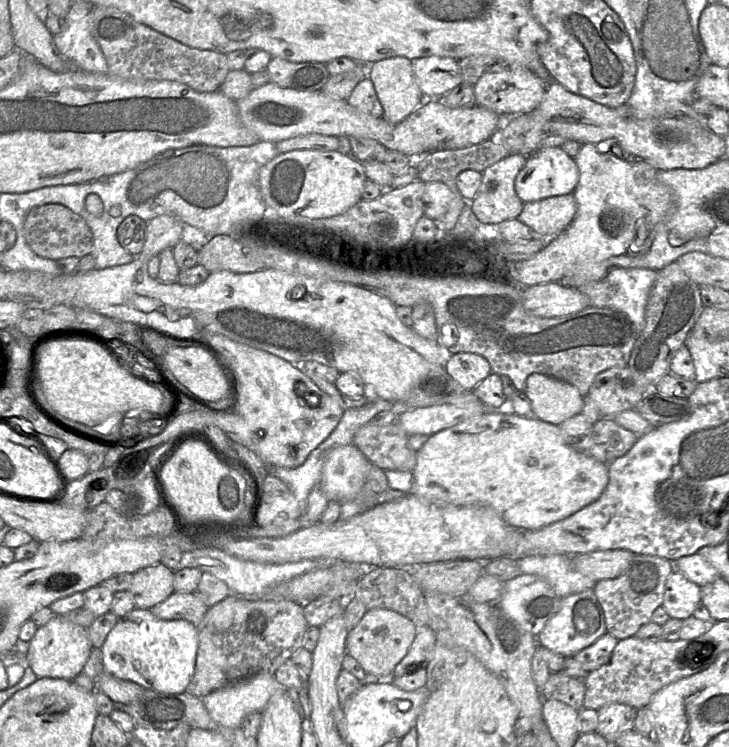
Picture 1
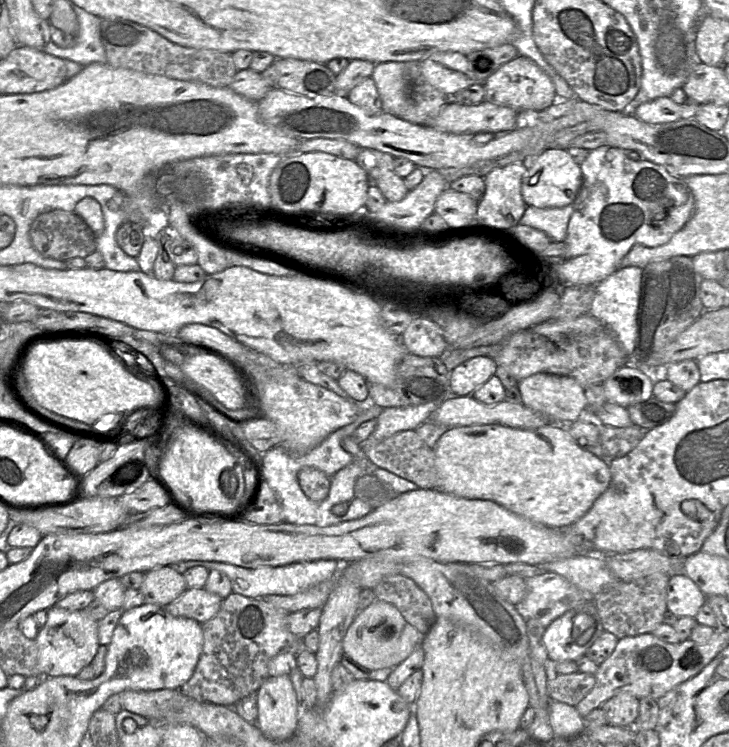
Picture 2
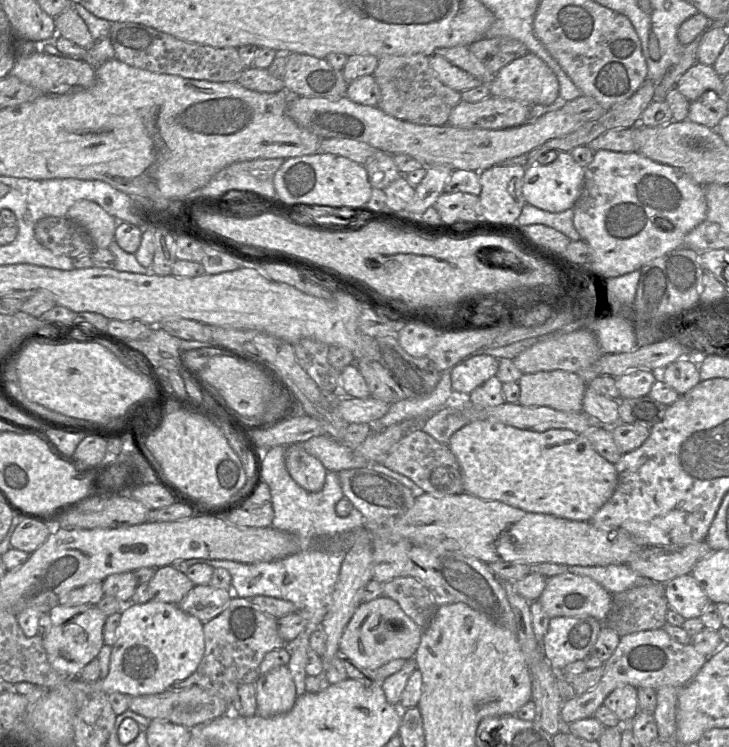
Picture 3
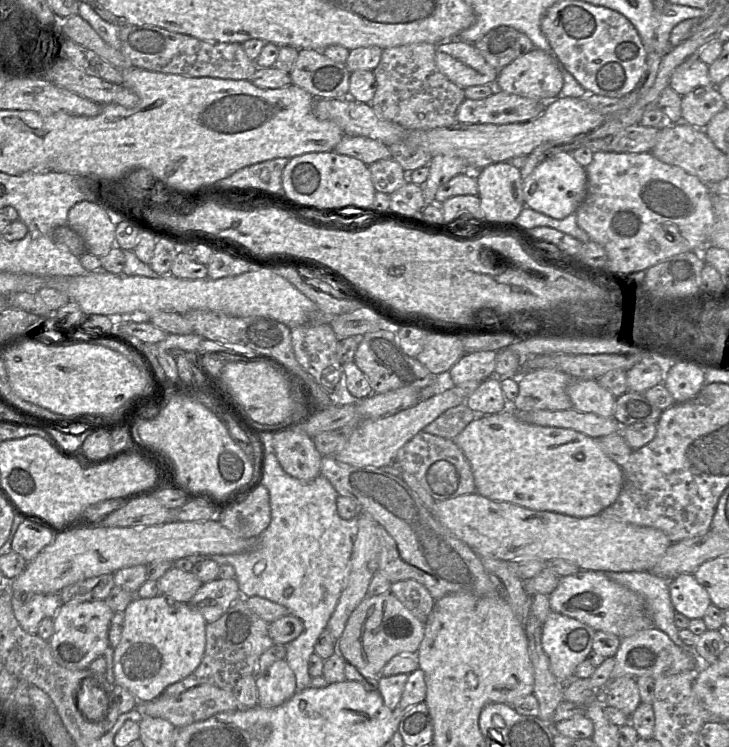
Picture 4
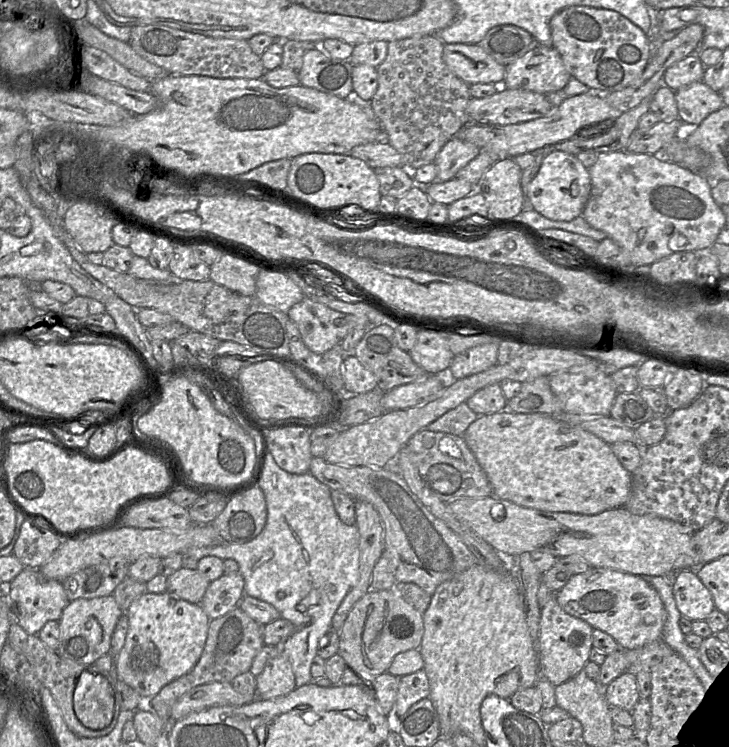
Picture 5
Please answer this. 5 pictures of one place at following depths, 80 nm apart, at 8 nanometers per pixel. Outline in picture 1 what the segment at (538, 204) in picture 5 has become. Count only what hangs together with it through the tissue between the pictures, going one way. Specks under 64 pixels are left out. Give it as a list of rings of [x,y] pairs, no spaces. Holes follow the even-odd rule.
[[[560,147],[538,149],[526,158],[526,163],[516,175],[514,182],[515,192],[523,203],[574,192],[579,179],[579,171],[575,161]]]

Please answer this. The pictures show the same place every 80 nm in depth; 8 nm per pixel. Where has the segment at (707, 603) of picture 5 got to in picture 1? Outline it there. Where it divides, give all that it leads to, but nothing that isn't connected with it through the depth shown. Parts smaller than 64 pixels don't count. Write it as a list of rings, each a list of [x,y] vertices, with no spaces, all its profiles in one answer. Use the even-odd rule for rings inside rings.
[[[674,570],[666,580],[661,607],[670,619],[685,619],[693,615],[699,604],[701,587]]]

